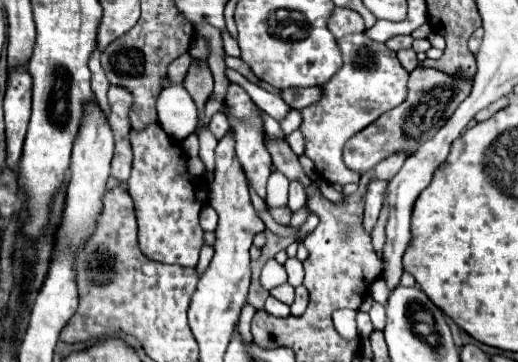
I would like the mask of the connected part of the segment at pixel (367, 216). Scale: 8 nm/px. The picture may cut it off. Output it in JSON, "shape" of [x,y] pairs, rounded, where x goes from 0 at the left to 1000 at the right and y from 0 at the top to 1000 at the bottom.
{"shape":[[[714,500],[710,511],[710,528],[707,528],[707,583],[703,583],[703,633],[714,644],[730,594],[734,594],[734,577],[737,577],[737,561],[741,561],[741,533],[745,533],[745,511],[749,500]]]}

